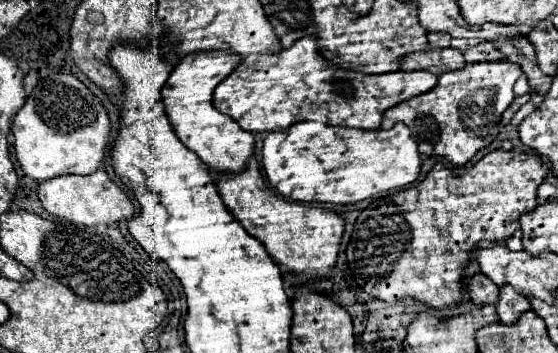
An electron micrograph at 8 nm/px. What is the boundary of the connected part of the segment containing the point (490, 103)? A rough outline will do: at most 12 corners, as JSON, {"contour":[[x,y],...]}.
{"contour":[[521,67],[445,71],[387,109],[421,153],[465,165],[497,137]]}

